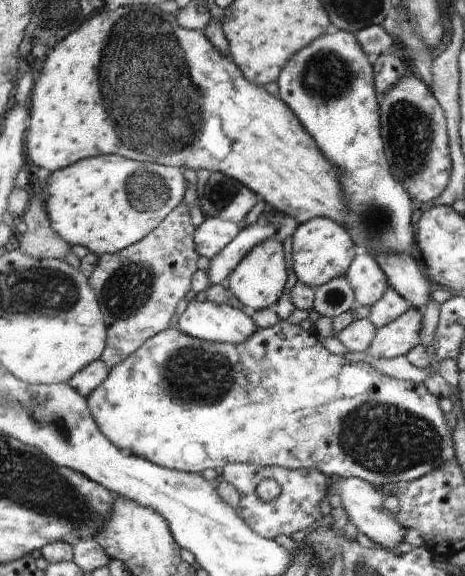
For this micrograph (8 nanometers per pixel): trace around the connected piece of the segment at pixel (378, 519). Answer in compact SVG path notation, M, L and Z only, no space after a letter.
M341 477L331 480L329 493L341 496L341 507L347 512L348 520L358 528L358 532L363 532L375 545L391 551L393 548L397 550L399 544L404 542L404 536L408 530L397 522L394 514L383 507L383 501L387 497L383 488L374 487L372 484L355 477L346 479Z

